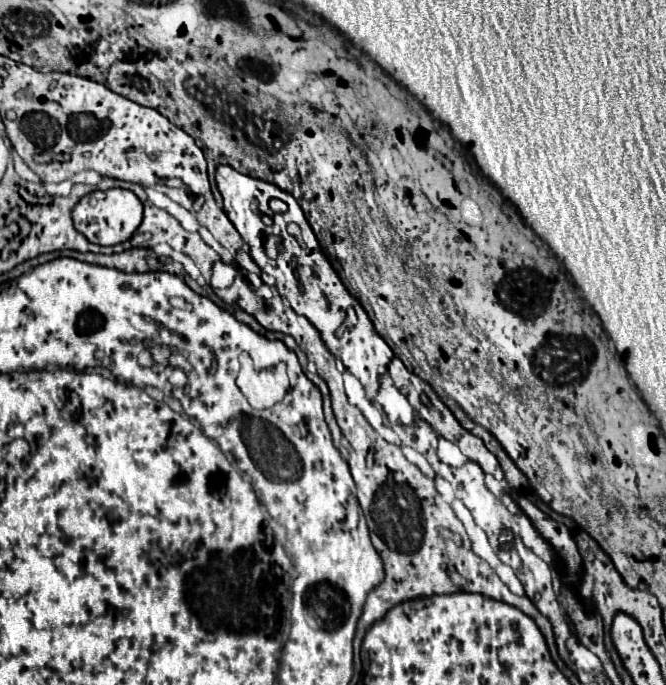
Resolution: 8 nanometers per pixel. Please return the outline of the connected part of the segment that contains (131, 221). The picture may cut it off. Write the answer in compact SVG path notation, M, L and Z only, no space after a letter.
M109 188L109 190L95 190L85 194L77 206L73 208L73 226L81 232L89 242L101 246L113 246L129 240L143 218L143 204L141 200L123 188Z

